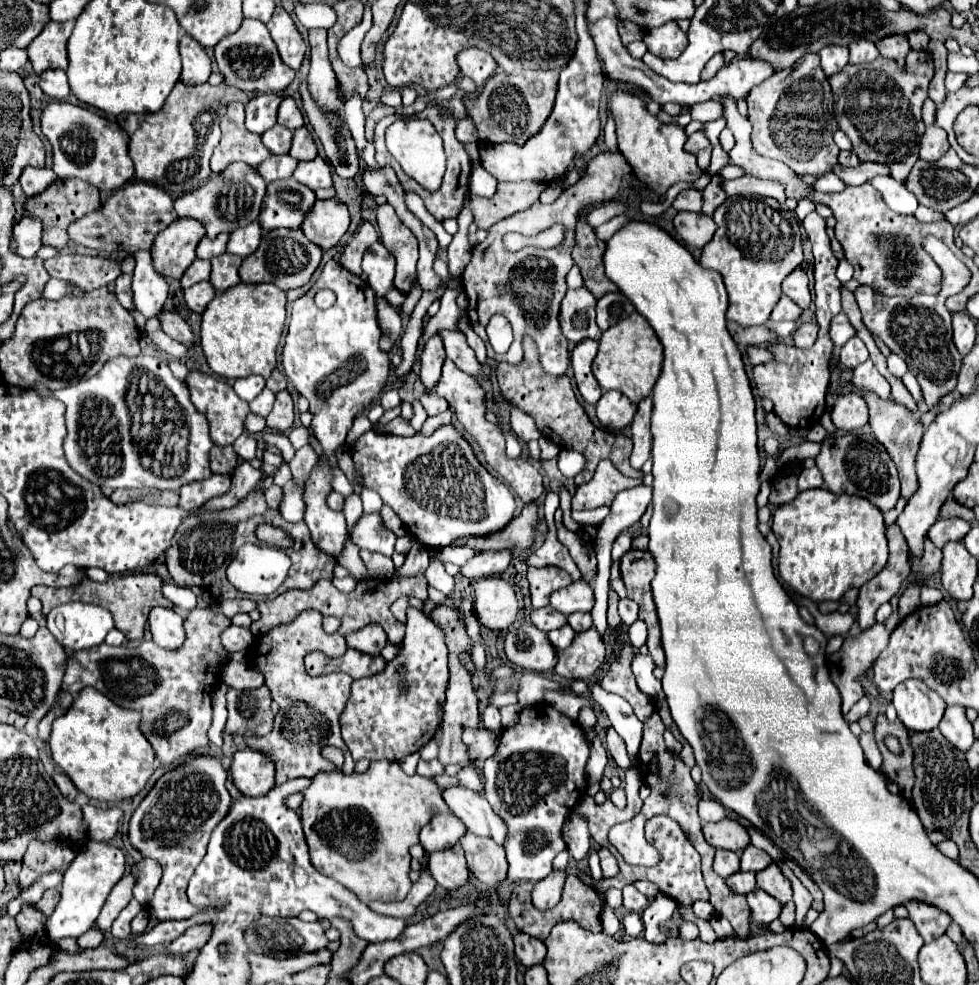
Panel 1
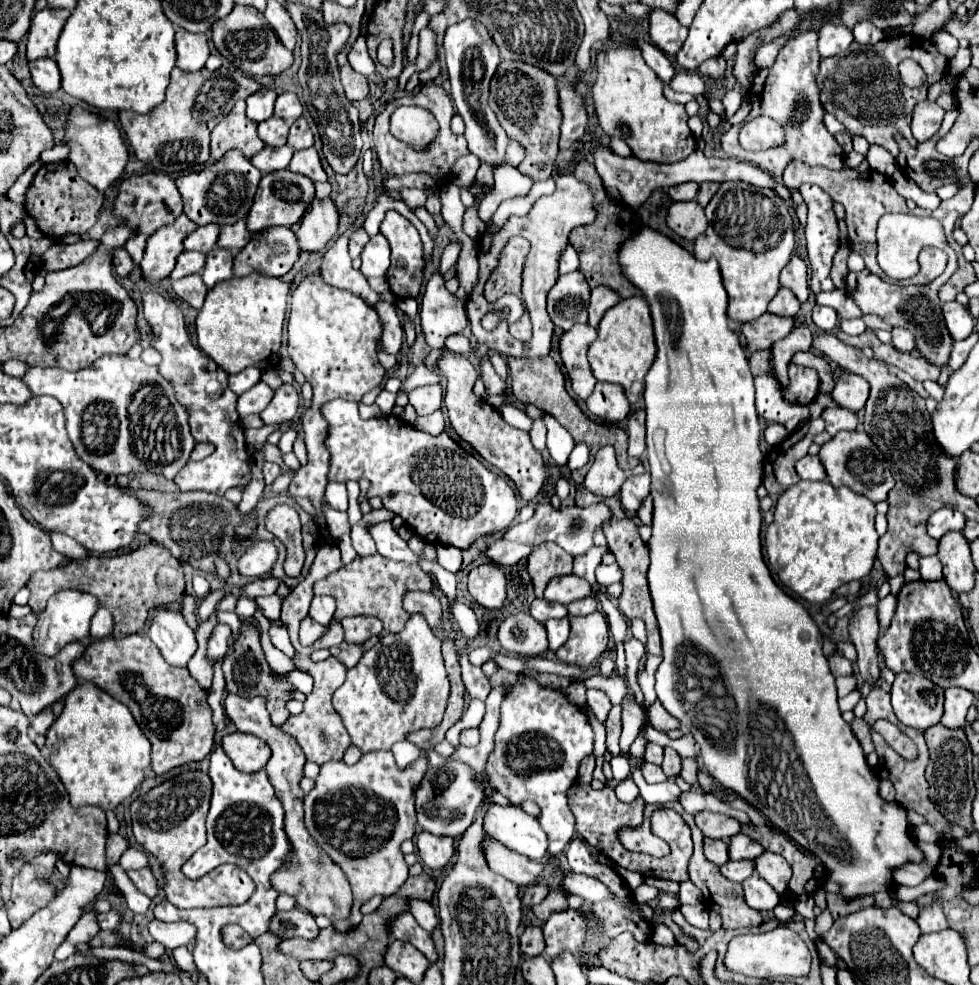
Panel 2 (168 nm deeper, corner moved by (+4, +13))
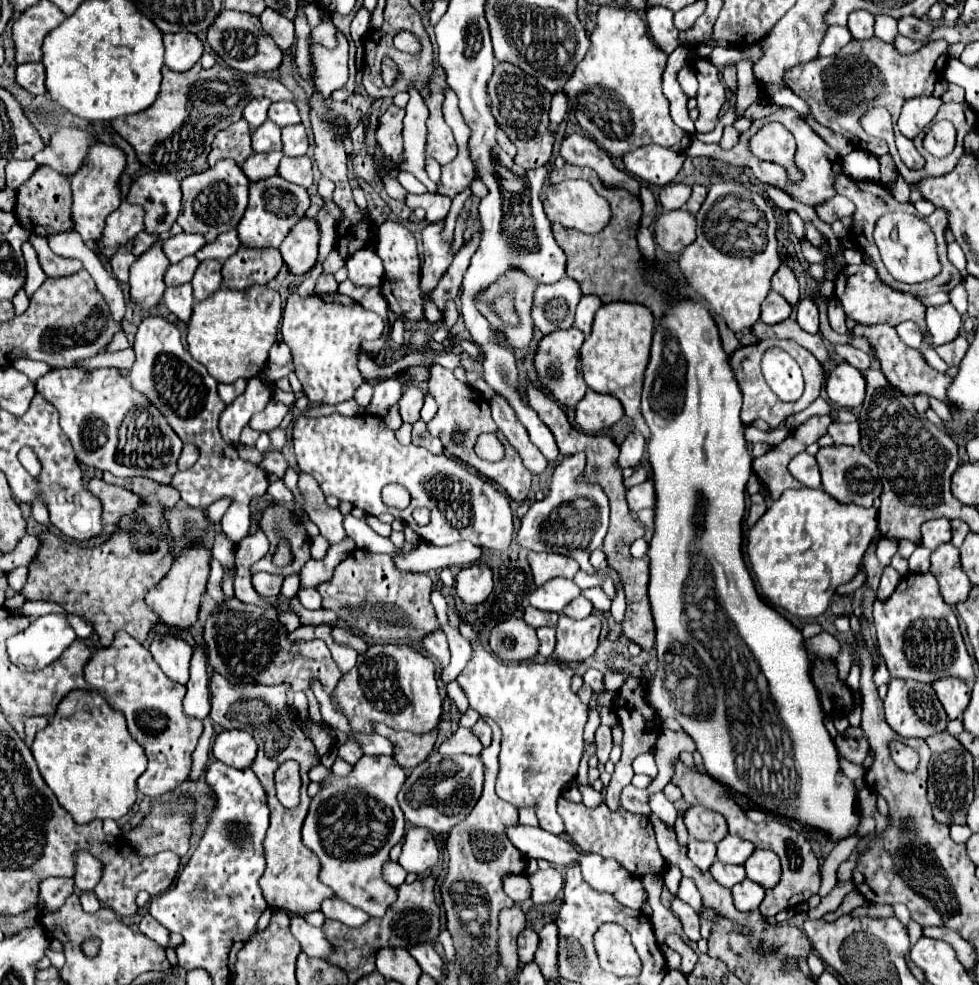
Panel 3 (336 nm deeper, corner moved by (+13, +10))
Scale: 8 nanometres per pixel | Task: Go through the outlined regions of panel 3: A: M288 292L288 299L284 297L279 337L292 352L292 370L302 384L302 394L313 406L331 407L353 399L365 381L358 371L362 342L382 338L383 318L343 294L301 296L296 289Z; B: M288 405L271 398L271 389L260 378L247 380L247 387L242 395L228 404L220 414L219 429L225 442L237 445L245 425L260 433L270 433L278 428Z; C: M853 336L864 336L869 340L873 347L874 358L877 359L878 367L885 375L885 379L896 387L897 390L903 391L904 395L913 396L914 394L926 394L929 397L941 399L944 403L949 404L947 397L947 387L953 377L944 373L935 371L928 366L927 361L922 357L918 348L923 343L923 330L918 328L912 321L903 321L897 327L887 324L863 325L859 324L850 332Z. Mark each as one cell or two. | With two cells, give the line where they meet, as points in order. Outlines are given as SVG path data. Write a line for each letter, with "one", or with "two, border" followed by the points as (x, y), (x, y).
A: one
B: two, border (271, 398), (259, 410), (247, 423)
C: two, border (895, 327), (895, 333), (898, 337), (917, 350)

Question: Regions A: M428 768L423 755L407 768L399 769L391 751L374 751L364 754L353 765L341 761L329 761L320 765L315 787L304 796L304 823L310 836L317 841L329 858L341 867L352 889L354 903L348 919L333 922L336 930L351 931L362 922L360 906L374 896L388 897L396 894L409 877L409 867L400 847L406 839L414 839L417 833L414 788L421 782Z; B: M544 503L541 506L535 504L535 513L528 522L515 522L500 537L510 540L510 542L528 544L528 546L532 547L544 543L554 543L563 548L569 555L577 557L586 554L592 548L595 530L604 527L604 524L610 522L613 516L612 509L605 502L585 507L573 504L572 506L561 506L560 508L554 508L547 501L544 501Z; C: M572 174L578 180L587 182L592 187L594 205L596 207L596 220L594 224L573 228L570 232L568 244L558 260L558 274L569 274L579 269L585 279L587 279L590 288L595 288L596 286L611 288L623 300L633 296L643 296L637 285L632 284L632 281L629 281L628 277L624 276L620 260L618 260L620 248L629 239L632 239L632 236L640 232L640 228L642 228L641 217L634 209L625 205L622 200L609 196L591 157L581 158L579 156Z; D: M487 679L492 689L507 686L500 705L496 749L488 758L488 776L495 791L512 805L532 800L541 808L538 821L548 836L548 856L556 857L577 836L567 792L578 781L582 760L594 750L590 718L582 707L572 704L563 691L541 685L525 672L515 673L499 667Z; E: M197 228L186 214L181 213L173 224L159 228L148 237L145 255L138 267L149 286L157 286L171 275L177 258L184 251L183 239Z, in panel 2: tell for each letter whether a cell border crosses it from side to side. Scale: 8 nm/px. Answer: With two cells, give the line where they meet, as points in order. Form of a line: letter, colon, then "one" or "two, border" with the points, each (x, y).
A: one
B: one
C: two, border (568, 243), (577, 253), (578, 268)
D: one
E: one

